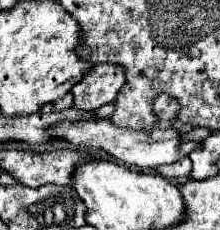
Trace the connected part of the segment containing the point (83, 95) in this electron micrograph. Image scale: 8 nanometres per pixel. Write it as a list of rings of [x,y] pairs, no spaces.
[[[102,63],[94,71],[90,71],[90,75],[86,75],[86,79],[82,79],[82,83],[74,87],[74,91],[70,91],[74,95],[74,107],[94,111],[104,103],[114,101],[124,83],[126,71],[122,65]]]

